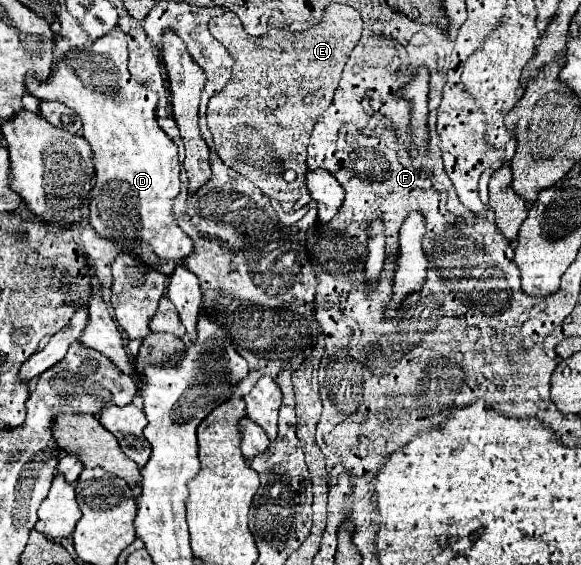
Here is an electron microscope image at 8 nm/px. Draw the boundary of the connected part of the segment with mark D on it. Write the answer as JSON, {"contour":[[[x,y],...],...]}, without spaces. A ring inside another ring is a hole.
{"contour":[[[116,25],[110,33],[96,39],[90,47],[74,49],[66,53],[60,61],[52,79],[48,83],[38,83],[28,77],[28,93],[38,97],[40,101],[60,101],[76,111],[82,119],[84,139],[92,147],[92,163],[96,171],[96,185],[92,189],[90,201],[90,225],[98,231],[100,237],[116,243],[116,245],[132,245],[132,243],[148,243],[158,263],[162,261],[182,261],[194,253],[194,241],[176,225],[172,205],[180,193],[180,163],[178,163],[178,147],[156,123],[156,105],[158,95],[154,91],[144,89],[126,69],[128,49],[126,35]]]}

